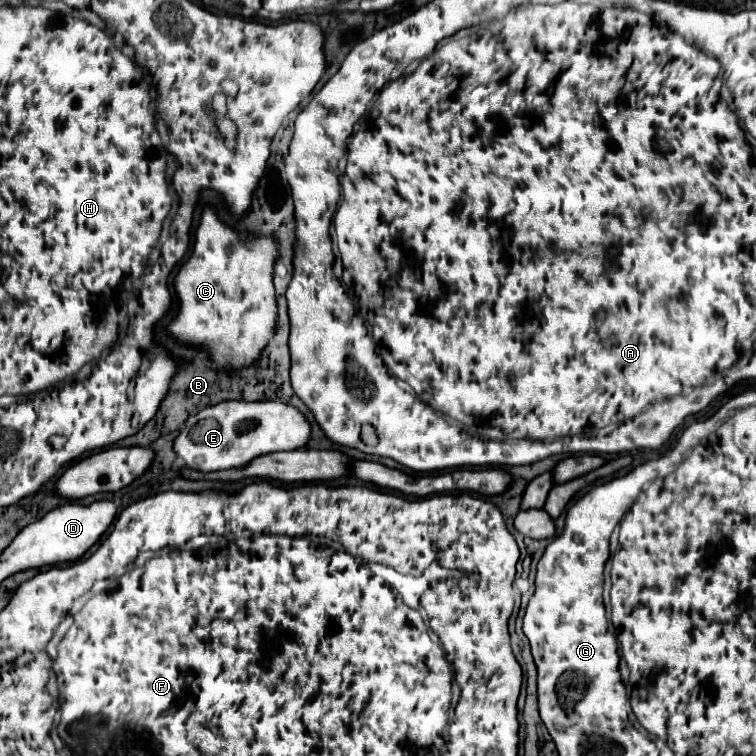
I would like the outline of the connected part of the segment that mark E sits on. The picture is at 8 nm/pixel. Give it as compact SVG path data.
M221 401L187 419L175 439L175 453L189 469L211 473L245 467L261 455L301 449L309 439L311 423L291 405L281 401Z

